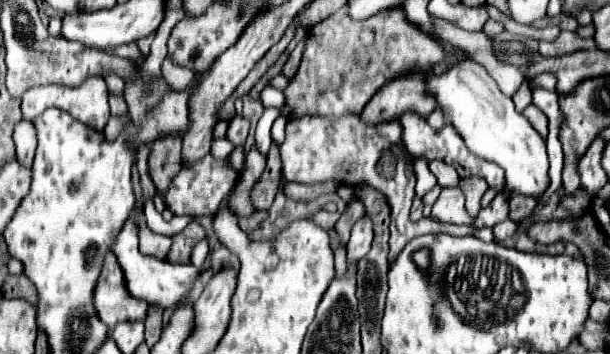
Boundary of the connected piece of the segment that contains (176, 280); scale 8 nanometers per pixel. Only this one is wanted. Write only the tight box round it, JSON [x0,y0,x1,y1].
[111,221,201,307]

